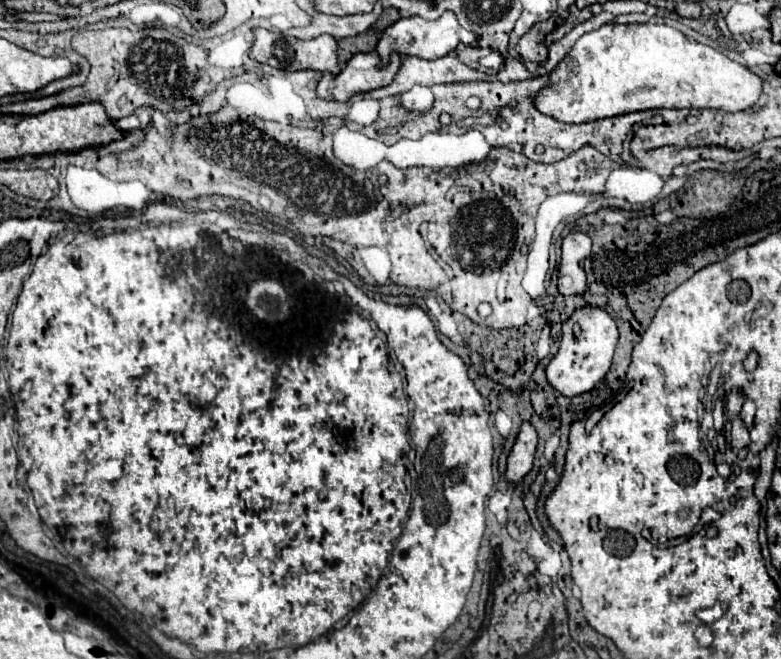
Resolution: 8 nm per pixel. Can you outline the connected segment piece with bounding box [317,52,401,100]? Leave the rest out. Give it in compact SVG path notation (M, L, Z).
M359 52L347 62L341 74L323 74L317 84L317 96L323 100L349 100L353 94L377 90L393 80L399 66L401 60L397 54L391 54L391 62L381 66L381 58L375 52Z

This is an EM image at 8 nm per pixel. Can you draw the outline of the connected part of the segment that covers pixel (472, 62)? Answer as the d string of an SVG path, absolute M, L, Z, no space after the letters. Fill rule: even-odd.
M459 44L457 46L457 56L461 58L461 62L465 62L465 64L471 66L471 68L481 69L490 74L496 74L499 71L482 67L479 62L482 58L488 56L492 50L491 48L481 48L477 45Z

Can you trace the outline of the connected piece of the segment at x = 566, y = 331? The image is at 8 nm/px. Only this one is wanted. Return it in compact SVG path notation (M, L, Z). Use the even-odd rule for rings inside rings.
M579 308L573 316L562 325L561 346L555 358L547 366L547 380L549 384L559 390L563 396L577 396L595 388L599 380L605 378L609 372L613 352L617 346L617 326L615 320L601 308ZM573 326L579 326L581 332L575 336Z

